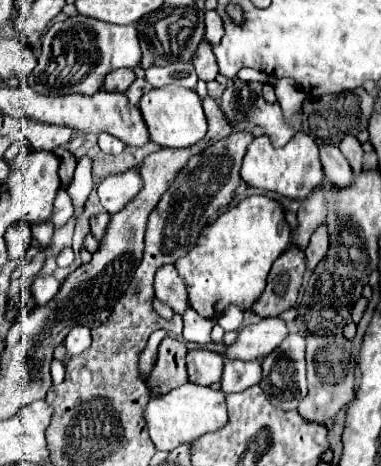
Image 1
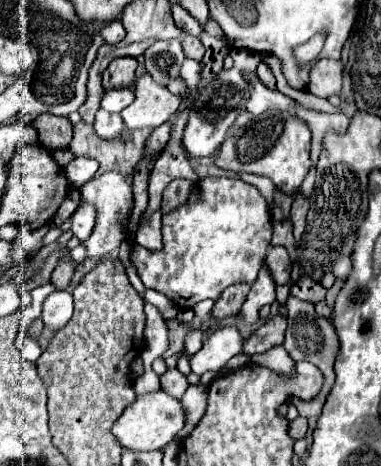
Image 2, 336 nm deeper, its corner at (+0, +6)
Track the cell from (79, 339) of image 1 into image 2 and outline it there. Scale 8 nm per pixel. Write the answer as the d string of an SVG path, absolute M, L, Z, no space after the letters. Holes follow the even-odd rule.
M51 292L43 304L43 314L41 320L47 328L53 332L61 330L67 326L67 322L73 316L73 296L69 292Z

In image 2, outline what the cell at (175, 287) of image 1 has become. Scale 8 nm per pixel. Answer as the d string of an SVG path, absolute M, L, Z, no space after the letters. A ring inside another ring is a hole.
M155 212L149 218L149 224L147 226L139 226L135 242L139 246L147 248L149 252L163 250L163 242L161 242L161 212Z

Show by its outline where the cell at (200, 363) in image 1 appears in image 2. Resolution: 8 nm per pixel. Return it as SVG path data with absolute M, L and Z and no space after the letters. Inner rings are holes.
M171 368L161 376L161 388L167 390L169 394L173 394L175 398L181 398L185 394L185 390L189 388L189 380L183 372L179 372L177 368Z

